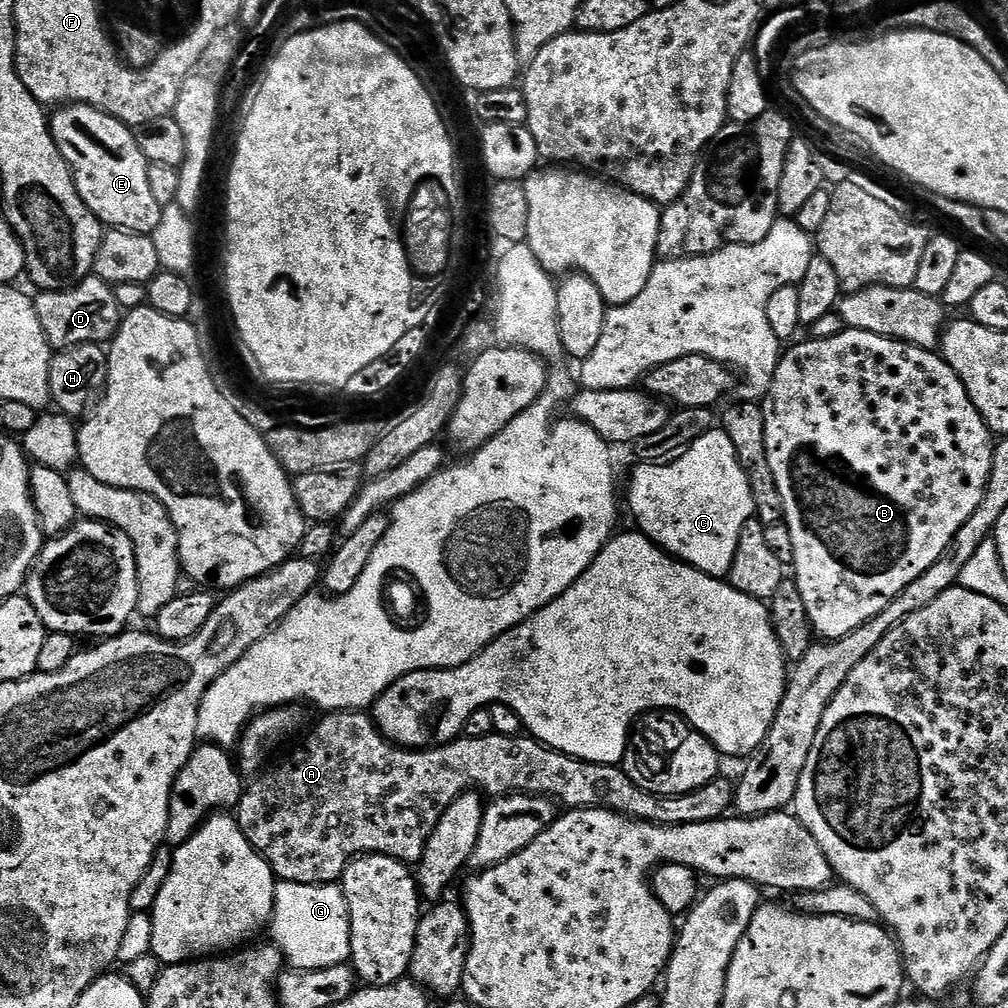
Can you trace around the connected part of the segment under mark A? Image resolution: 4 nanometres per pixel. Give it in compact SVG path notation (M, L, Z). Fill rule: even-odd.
M367 711L358 712L328 712L316 725L312 728L312 733L293 750L292 756L285 758L281 764L276 764L272 769L261 771L255 777L256 780L247 785L244 789L244 797L240 800L240 805L234 809L236 821L240 823L242 834L246 834L246 838L250 842L250 846L254 846L254 850L259 856L267 860L268 865L272 868L272 874L277 881L285 880L286 882L298 882L299 884L334 884L343 877L346 866L350 861L358 856L377 852L383 856L389 856L395 860L400 860L403 864L415 866L419 864L422 854L426 850L426 842L430 838L430 834L434 834L434 826L438 826L438 818L442 818L442 814L446 814L446 806L450 806L450 802L454 802L454 798L458 798L463 792L471 792L479 790L485 797L499 798L501 796L547 796L551 798L557 805L563 806L565 809L574 808L608 808L611 812L620 812L624 816L631 816L633 820L645 820L651 824L697 824L698 822L710 822L711 820L719 820L727 817L734 808L734 784L733 781L724 780L725 778L717 778L706 782L706 786L702 786L693 792L687 792L684 796L655 796L652 792L647 792L639 788L634 781L628 777L628 773L623 767L614 764L595 764L589 760L575 760L572 756L567 756L561 752L555 752L553 748L548 748L541 744L539 740L528 734L519 736L498 736L490 735L482 738L474 738L473 736L464 736L457 738L450 744L442 744L438 748L402 748L399 744L394 744L387 740L380 733L372 721L371 715Z

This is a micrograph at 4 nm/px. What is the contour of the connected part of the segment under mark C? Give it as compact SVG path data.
M713 430L702 434L702 438L680 456L667 462L640 462L635 466L628 480L628 508L636 519L635 527L680 563L708 576L727 577L734 562L734 550L738 550L742 526L753 519L756 510L750 482L738 462L734 442L730 442L724 431Z

